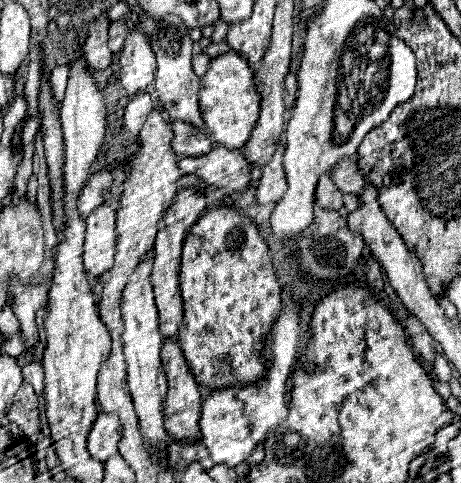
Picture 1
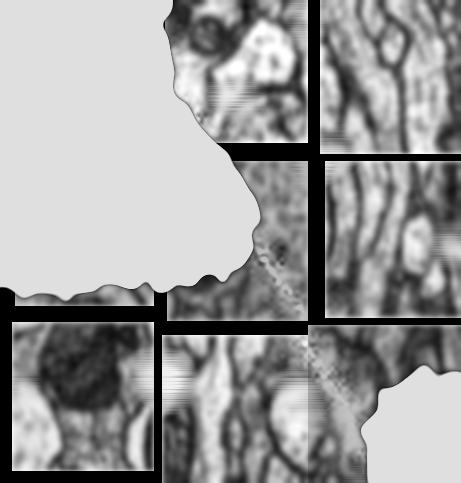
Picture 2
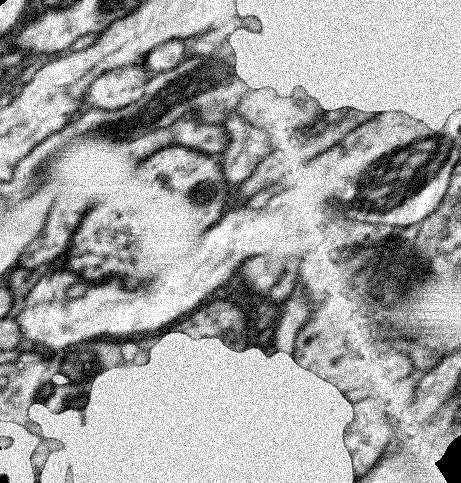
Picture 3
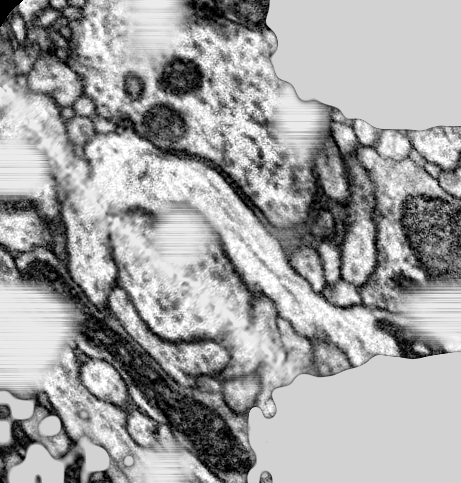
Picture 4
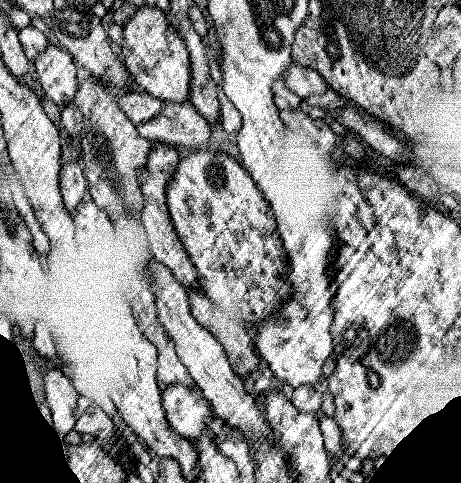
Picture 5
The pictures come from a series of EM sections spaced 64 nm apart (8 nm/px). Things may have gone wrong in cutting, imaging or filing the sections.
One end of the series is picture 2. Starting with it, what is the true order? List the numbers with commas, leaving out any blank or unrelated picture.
2, 1, 5, 3, 4

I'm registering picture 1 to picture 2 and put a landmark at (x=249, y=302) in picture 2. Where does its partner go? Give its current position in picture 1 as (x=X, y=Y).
(x=276, y=210)

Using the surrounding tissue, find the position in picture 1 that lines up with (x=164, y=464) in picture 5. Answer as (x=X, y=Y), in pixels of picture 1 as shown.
(x=67, y=479)

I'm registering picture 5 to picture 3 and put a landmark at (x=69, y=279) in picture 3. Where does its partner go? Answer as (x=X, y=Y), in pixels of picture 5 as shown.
(x=268, y=327)

